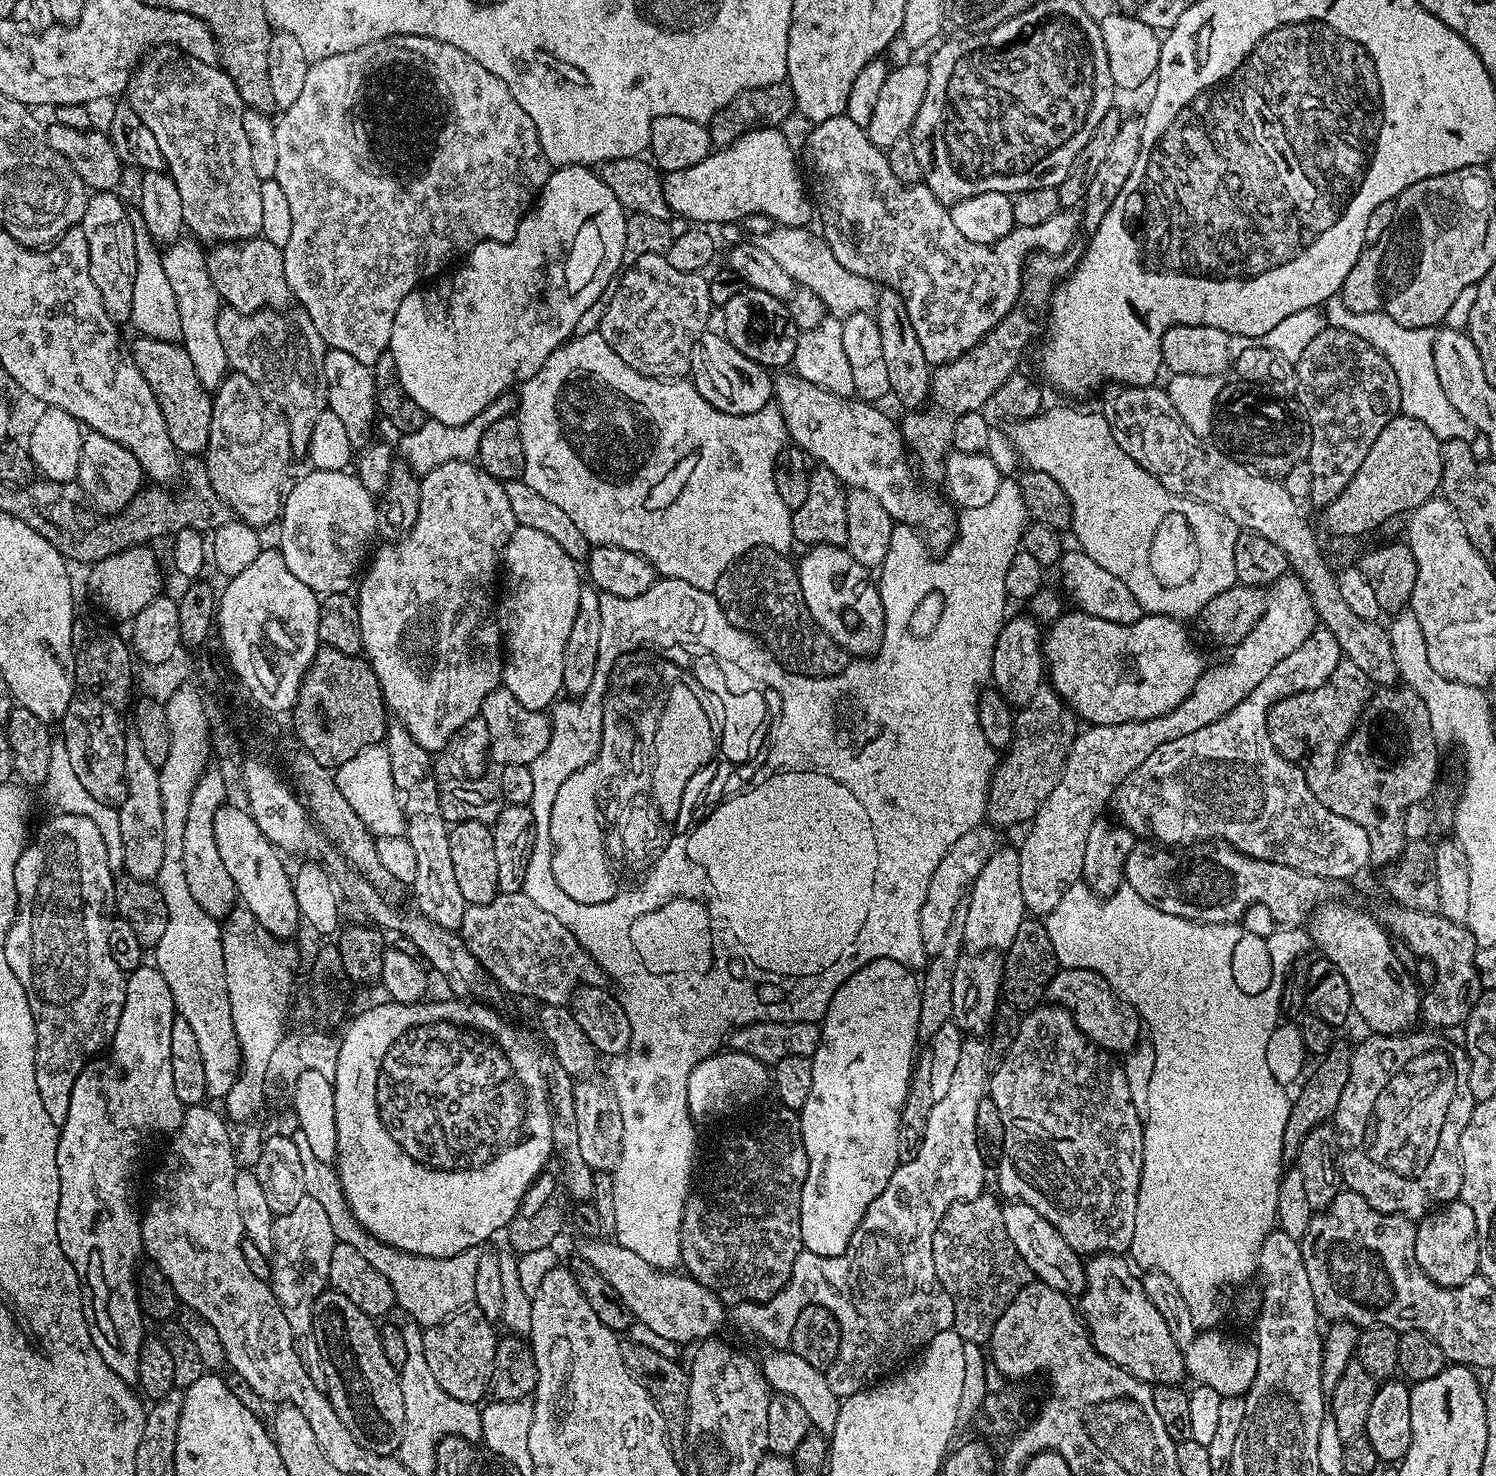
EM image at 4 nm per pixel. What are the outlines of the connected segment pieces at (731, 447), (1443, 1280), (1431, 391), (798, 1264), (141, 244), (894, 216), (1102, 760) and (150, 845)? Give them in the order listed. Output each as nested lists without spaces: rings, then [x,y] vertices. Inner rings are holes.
[[[599,335],[580,338],[575,343],[580,352],[567,352],[567,350],[552,352],[550,358],[546,358],[544,365],[538,370],[538,374],[534,374],[519,385],[518,419],[522,430],[522,450],[526,450],[526,466],[522,478],[534,490],[538,490],[542,498],[554,502],[554,506],[559,506],[574,521],[574,526],[582,530],[589,545],[613,544],[615,548],[630,550],[634,554],[645,556],[661,577],[690,582],[690,586],[698,586],[698,590],[707,592],[712,592],[718,578],[722,578],[725,570],[743,552],[749,552],[751,548],[763,546],[785,554],[791,553],[791,548],[794,548],[793,509],[788,508],[786,502],[782,502],[778,486],[774,486],[774,462],[781,450],[789,443],[788,431],[779,408],[769,406],[745,416],[726,414],[710,406],[710,402],[706,402],[706,398],[698,394],[695,384],[687,379],[675,382],[655,380],[638,374],[638,370],[630,370],[630,366],[626,366],[626,362],[622,362],[618,354],[607,350],[596,353],[602,348]],[[576,367],[584,368],[584,372],[572,372],[572,368]]]
[[[1457,1198],[1429,1212],[1416,1224],[1414,1254],[1418,1266],[1443,1288],[1457,1288],[1472,1279],[1480,1271],[1478,1222],[1474,1222],[1474,1210]]]
[[[1422,328],[1422,348],[1404,348],[1406,352],[1398,352],[1394,374],[1398,374],[1401,413],[1422,422],[1422,426],[1430,426],[1430,430],[1442,442],[1460,440],[1470,443],[1477,436],[1476,427],[1466,422],[1466,418],[1462,418],[1454,406],[1450,406],[1450,398],[1446,398],[1442,382],[1438,382],[1438,370],[1434,370],[1433,339],[1433,329]]]
[[[980,1038],[965,1039],[962,1054],[958,1054],[958,1066],[954,1069],[950,1090],[946,1090],[945,1096],[934,1101],[930,1118],[926,1122],[926,1134],[918,1150],[909,1160],[896,1165],[890,1182],[886,1182],[886,1190],[882,1190],[882,1194],[878,1194],[878,1198],[870,1202],[858,1230],[854,1230],[850,1246],[846,1246],[846,1250],[837,1256],[800,1251],[798,1258],[794,1258],[794,1266],[787,1282],[778,1294],[763,1302],[735,1305],[737,1322],[746,1331],[753,1332],[758,1339],[772,1344],[768,1346],[776,1350],[790,1345],[790,1330],[794,1330],[794,1318],[798,1318],[803,1308],[811,1304],[826,1306],[826,1310],[834,1314],[840,1327],[838,1354],[826,1370],[830,1390],[834,1390],[838,1397],[849,1396],[870,1384],[875,1384],[901,1362],[919,1353],[924,1345],[932,1341],[934,1334],[952,1327],[954,1304],[935,1274],[931,1239],[934,1238],[935,1228],[942,1221],[943,1214],[952,1203],[973,1199],[985,1191],[986,1158],[980,1153],[976,1141],[974,1117],[978,1114],[978,1102],[986,1098],[989,1084],[990,1061],[987,1043]]]
[[[139,210],[129,211],[128,217],[134,226],[134,250],[138,258],[138,270],[134,274],[134,310],[130,321],[131,327],[136,327],[135,331],[141,336],[179,341],[182,334],[182,318],[178,318],[178,298],[174,298],[174,289],[170,287],[170,282],[166,278],[166,270],[162,270],[161,249],[146,230],[146,222],[142,222]]]
[[[845,114],[834,118],[826,118],[826,122],[815,125],[811,130],[813,132],[804,140],[804,152],[802,148],[802,168],[806,173],[807,183],[810,185],[810,196],[814,201],[815,211],[818,213],[818,224],[820,220],[821,226],[824,227],[822,229],[824,241],[828,243],[830,250],[835,256],[846,258],[848,268],[854,270],[854,274],[862,274],[862,278],[879,282],[881,285],[893,288],[900,294],[901,298],[906,302],[906,314],[910,314],[910,323],[914,325],[914,334],[918,334],[918,342],[922,346],[922,354],[926,354],[929,365],[939,366],[947,364],[950,360],[957,360],[959,356],[966,354],[966,350],[973,348],[991,328],[998,326],[998,322],[1002,322],[1002,318],[1006,318],[1006,314],[1010,314],[1010,310],[1016,305],[1016,299],[1020,293],[1020,272],[1024,269],[1024,261],[1034,252],[1062,254],[1066,249],[1071,248],[1072,241],[1077,239],[1078,233],[1081,231],[1081,217],[1075,211],[1061,210],[1054,214],[1054,218],[1046,218],[1046,222],[1042,222],[1038,226],[1015,227],[1010,234],[1006,234],[1006,238],[1002,238],[993,244],[970,242],[970,238],[966,238],[954,226],[954,218],[949,205],[941,202],[929,190],[927,184],[923,182],[904,184],[897,178],[894,170],[890,170],[890,162],[887,155],[877,148],[874,142],[870,142],[864,124],[854,122]]]
[[[1295,574],[1283,576],[1267,589],[1267,594],[1266,610],[1262,618],[1258,618],[1258,626],[1254,626],[1254,630],[1250,630],[1250,634],[1246,634],[1246,638],[1242,638],[1242,642],[1231,649],[1229,656],[1232,657],[1225,664],[1216,664],[1213,668],[1211,665],[1198,678],[1194,690],[1190,690],[1190,694],[1174,710],[1149,720],[1093,724],[1085,727],[1085,732],[1084,729],[1077,731],[1076,740],[1070,746],[1070,754],[1062,770],[1062,778],[1058,778],[1058,786],[1050,790],[1050,798],[1042,802],[1038,814],[1030,822],[1024,841],[1018,844],[1022,866],[1022,902],[1033,917],[1048,917],[1054,906],[1058,906],[1058,902],[1062,902],[1062,898],[1068,894],[1069,888],[1083,877],[1086,838],[1090,838],[1090,826],[1094,826],[1094,822],[1101,819],[1103,812],[1100,811],[1107,804],[1109,807],[1110,801],[1115,797],[1116,787],[1127,776],[1134,774],[1134,770],[1138,770],[1138,766],[1142,766],[1142,762],[1146,762],[1146,758],[1150,758],[1150,754],[1154,754],[1158,746],[1174,742],[1174,738],[1194,734],[1194,730],[1202,730],[1202,726],[1210,726],[1210,722],[1218,722],[1218,718],[1230,714],[1230,710],[1234,710],[1234,706],[1238,706],[1238,702],[1242,702],[1242,698],[1246,698],[1250,690],[1254,690],[1254,686],[1258,686],[1258,682],[1262,682],[1262,678],[1266,678],[1266,674],[1270,674],[1270,670],[1274,670],[1274,666],[1282,662],[1282,658],[1294,654],[1294,650],[1298,650],[1298,646],[1302,646],[1302,642],[1306,642],[1306,638],[1310,638],[1310,634],[1318,627],[1312,599],[1308,597],[1304,583]]]
[[[135,734],[126,735],[126,802],[118,809],[122,826],[123,871],[135,880],[155,881],[162,870],[166,837],[162,834],[162,790],[158,790],[160,770],[149,762]]]

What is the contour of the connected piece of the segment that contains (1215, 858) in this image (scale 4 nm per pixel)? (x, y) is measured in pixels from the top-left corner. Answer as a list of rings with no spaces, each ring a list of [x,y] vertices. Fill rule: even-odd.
[[[1205,840],[1203,844],[1189,844],[1179,850],[1155,842],[1138,842],[1130,850],[1124,863],[1124,879],[1150,906],[1171,916],[1181,916],[1198,924],[1234,924],[1243,921],[1244,911],[1261,904],[1274,914],[1277,925],[1300,926],[1311,917],[1314,909],[1333,899],[1337,885],[1326,878],[1307,876],[1290,866],[1250,858],[1222,840]]]

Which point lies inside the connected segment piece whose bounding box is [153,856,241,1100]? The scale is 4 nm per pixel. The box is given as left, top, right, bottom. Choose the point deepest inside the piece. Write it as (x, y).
(189, 956)

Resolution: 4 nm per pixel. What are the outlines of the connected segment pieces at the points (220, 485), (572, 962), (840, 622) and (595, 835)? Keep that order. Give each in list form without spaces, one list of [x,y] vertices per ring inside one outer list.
[[[229,371],[215,389],[210,438],[202,458],[214,490],[232,507],[237,521],[255,530],[279,521],[289,483],[288,471],[294,463],[290,430],[286,418],[269,404],[246,374]]]
[[[523,890],[500,892],[485,904],[467,905],[465,914],[462,915],[459,934],[464,939],[470,954],[478,958],[481,966],[505,993],[513,992],[516,996],[529,996],[530,999],[536,1000],[537,1005],[567,1005],[582,986],[598,988],[606,980],[604,971],[596,965],[596,959],[580,945],[578,938],[574,938],[574,934],[570,934],[570,930],[566,930],[566,926],[562,926],[562,922],[558,922],[554,914],[546,914],[546,910],[534,906]]]
[[[817,544],[798,560],[802,598],[809,614],[830,634],[832,641],[847,650],[849,657],[867,658],[880,649],[884,637],[884,607],[877,581],[849,554],[847,547]]]
[[[596,761],[591,762],[586,770],[577,769],[570,774],[558,788],[550,814],[554,882],[564,894],[570,894],[575,904],[584,906],[601,904],[618,888],[618,884],[612,881],[611,874],[600,869],[613,863],[606,843],[606,832],[598,816],[600,773],[601,767]]]

